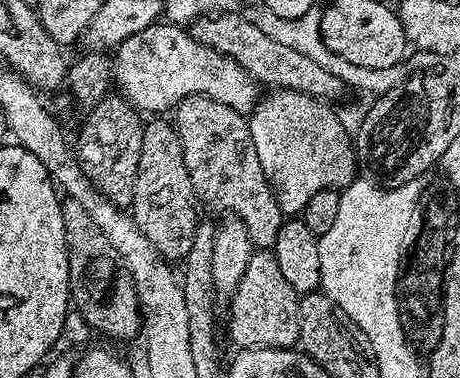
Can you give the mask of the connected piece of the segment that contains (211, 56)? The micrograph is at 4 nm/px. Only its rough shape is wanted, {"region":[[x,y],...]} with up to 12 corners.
{"region":[[159,22],[112,52],[139,113],[207,96],[249,114],[260,85],[185,27]]}

